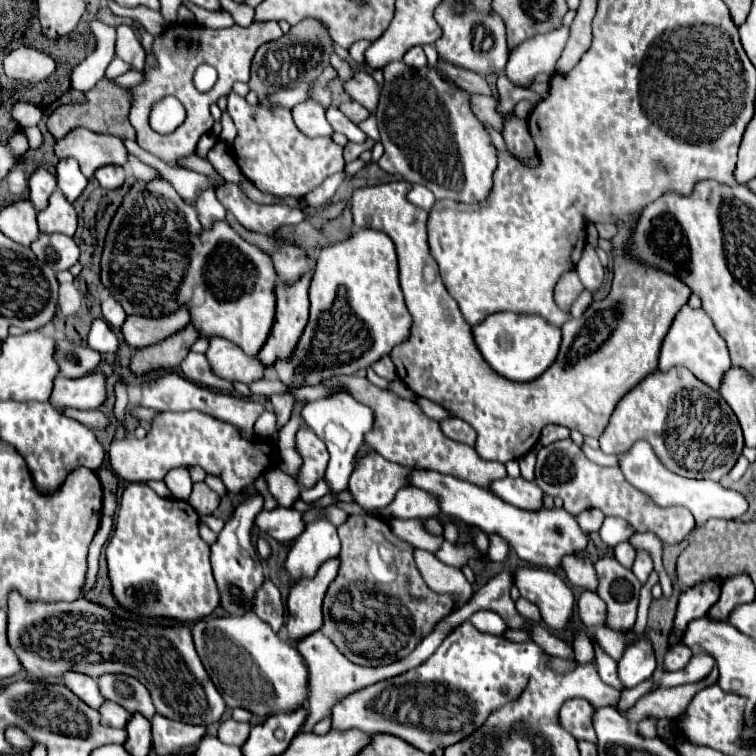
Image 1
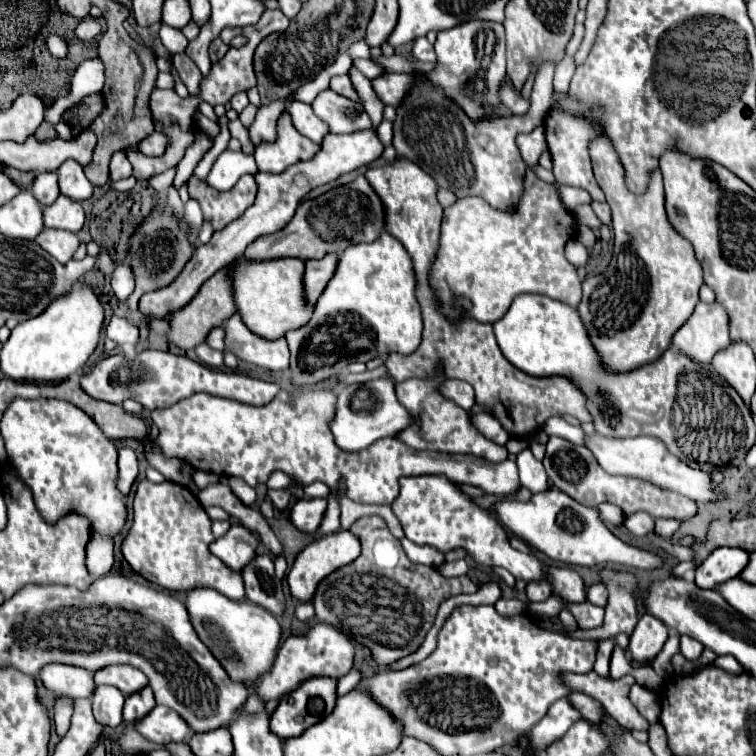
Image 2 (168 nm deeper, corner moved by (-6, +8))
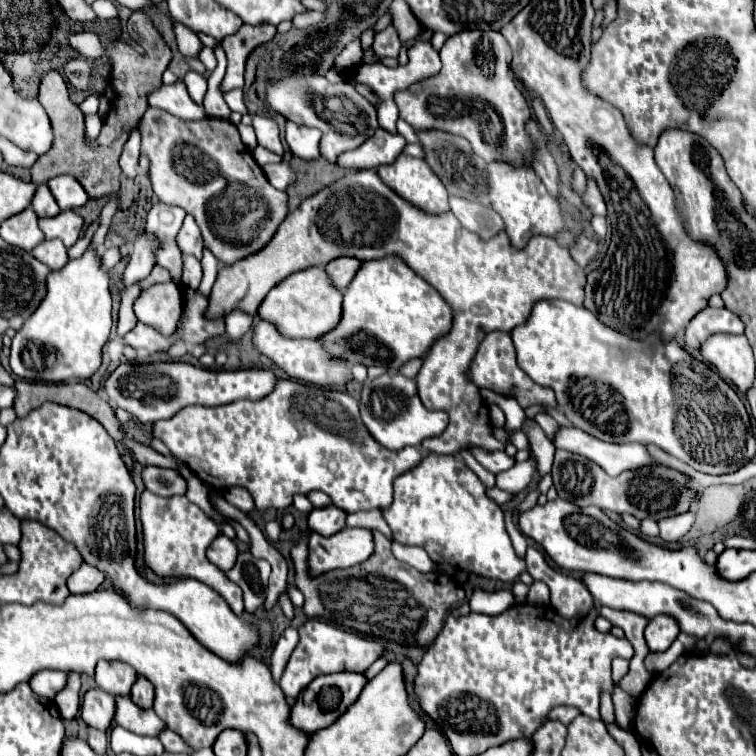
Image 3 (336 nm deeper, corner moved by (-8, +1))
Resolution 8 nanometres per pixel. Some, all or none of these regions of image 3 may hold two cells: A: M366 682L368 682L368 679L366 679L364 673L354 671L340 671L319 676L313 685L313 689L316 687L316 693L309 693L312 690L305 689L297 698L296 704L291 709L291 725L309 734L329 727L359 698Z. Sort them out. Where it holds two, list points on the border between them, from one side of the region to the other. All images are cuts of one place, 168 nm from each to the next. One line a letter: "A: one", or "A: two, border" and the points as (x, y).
A: one

